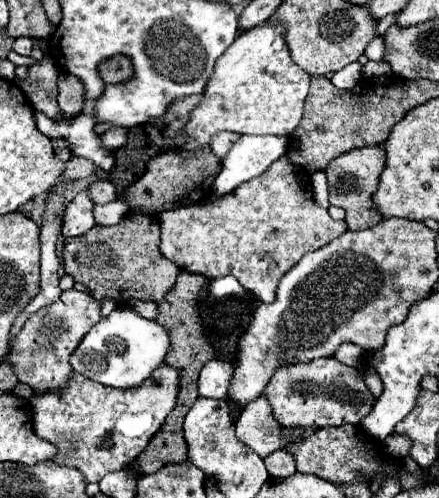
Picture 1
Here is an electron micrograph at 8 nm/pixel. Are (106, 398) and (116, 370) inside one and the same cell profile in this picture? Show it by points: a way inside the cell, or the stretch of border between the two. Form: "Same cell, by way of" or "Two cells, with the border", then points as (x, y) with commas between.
Two cells, with the border (74, 372), (82, 374), (84, 377), (97, 381), (109, 388), (131, 389), (139, 388), (140, 385), (143, 385), (144, 381), (147, 381), (156, 369)

